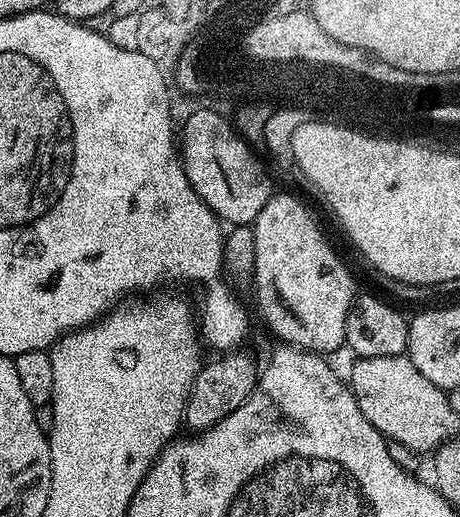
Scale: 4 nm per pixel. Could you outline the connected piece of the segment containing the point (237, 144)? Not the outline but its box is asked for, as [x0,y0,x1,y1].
[182,108,274,225]

